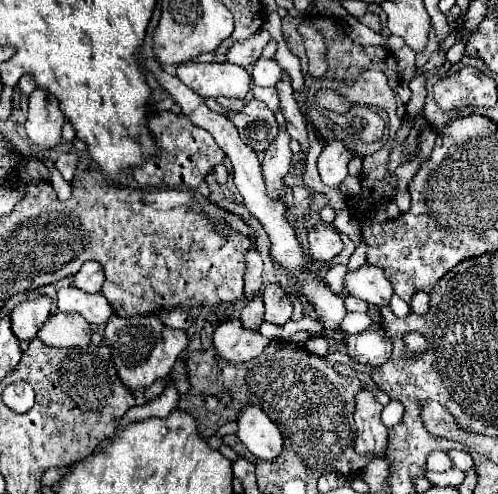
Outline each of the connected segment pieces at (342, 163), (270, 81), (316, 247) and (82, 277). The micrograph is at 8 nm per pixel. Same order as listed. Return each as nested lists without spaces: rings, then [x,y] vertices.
[[[344,140],[328,142],[316,162],[322,182],[330,188],[338,188],[340,182],[348,176],[348,162],[352,158],[354,150],[350,150]]]
[[[260,58],[260,60],[254,64],[252,80],[254,80],[256,86],[274,86],[280,76],[282,76],[282,68],[278,66],[276,60]]]
[[[318,224],[312,230],[308,230],[308,256],[318,262],[328,262],[342,250],[342,240],[338,230],[326,224]]]
[[[94,260],[84,262],[82,268],[78,270],[78,274],[74,276],[74,286],[80,288],[80,290],[84,290],[84,292],[90,292],[90,294],[100,292],[102,282],[104,282],[102,264],[98,264]]]

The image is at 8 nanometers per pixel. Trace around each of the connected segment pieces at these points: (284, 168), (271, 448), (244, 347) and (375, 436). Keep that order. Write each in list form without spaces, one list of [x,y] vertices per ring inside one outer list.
[[[282,128],[276,140],[266,150],[266,156],[262,162],[266,194],[270,194],[270,198],[274,198],[276,202],[284,202],[284,194],[286,194],[284,176],[290,172],[290,168],[292,168],[290,134],[286,132],[286,128]]]
[[[244,406],[238,418],[238,438],[260,460],[272,462],[282,452],[282,434],[278,426],[258,408]]]
[[[228,320],[214,332],[216,352],[230,364],[240,364],[260,356],[268,342],[270,338],[262,336],[258,330],[246,330],[240,320]]]
[[[362,386],[360,394],[356,394],[356,452],[358,454],[376,454],[384,456],[388,444],[388,430],[380,420],[382,404],[374,398],[374,394]]]

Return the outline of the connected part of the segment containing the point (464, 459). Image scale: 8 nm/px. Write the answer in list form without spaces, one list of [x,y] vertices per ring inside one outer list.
[[[452,450],[450,452],[450,458],[454,460],[454,466],[460,468],[460,470],[470,470],[474,468],[474,460],[468,452],[460,452],[460,450]]]

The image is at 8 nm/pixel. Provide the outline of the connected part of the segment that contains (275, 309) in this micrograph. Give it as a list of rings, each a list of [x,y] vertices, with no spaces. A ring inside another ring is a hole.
[[[268,284],[262,292],[262,300],[264,300],[264,306],[266,306],[264,322],[270,322],[274,326],[282,326],[290,320],[292,304],[278,284]]]

